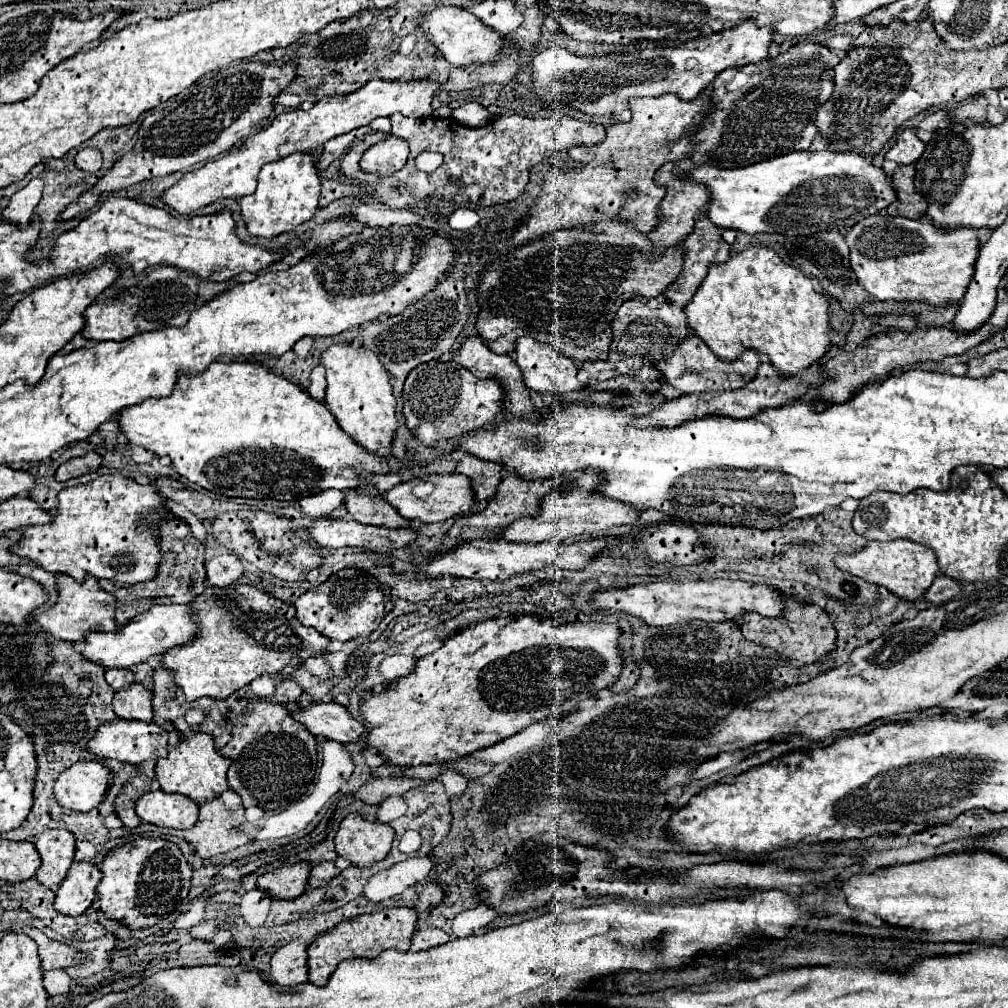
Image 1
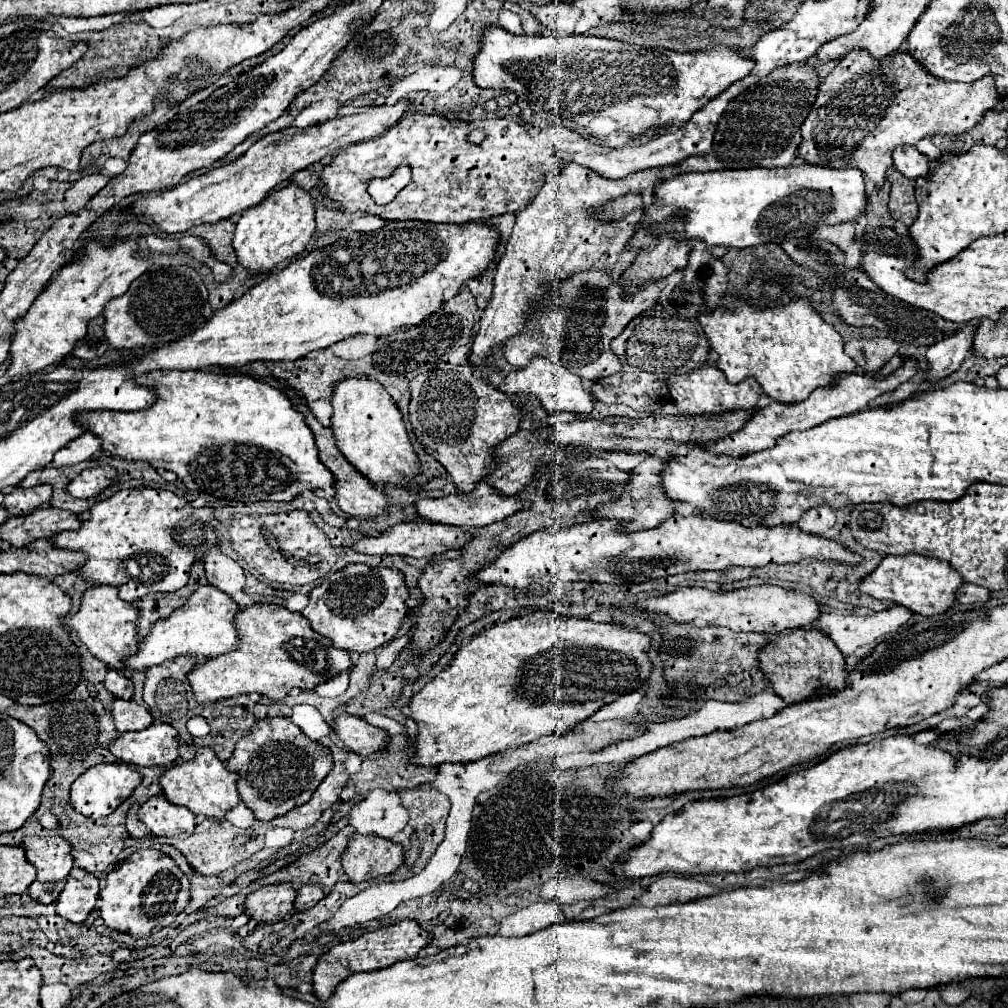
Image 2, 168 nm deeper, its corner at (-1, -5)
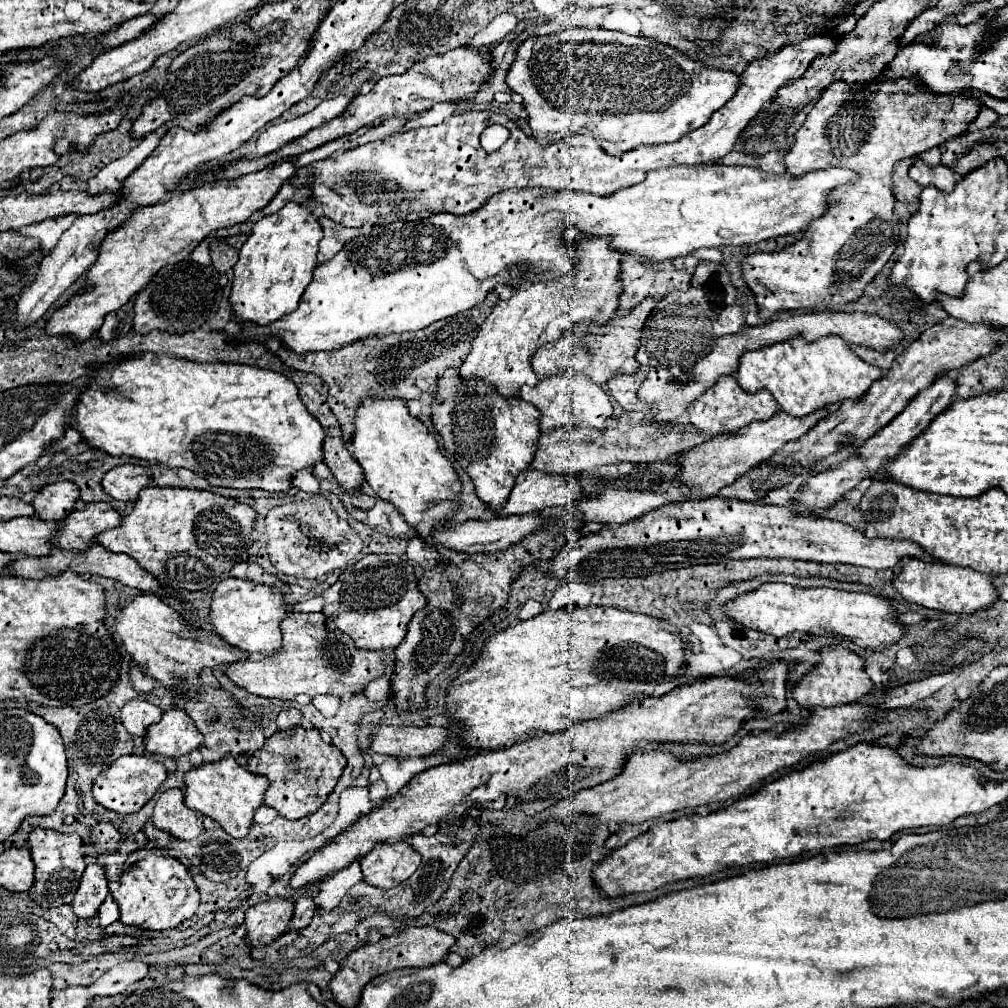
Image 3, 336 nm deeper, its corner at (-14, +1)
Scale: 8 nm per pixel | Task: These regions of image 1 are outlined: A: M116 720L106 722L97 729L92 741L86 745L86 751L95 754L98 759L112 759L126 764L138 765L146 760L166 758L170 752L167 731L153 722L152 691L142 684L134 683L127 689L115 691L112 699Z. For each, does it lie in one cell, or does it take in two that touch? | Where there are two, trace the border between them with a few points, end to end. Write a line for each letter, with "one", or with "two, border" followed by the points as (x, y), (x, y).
A: two, border (117, 718), (146, 722), (152, 721)

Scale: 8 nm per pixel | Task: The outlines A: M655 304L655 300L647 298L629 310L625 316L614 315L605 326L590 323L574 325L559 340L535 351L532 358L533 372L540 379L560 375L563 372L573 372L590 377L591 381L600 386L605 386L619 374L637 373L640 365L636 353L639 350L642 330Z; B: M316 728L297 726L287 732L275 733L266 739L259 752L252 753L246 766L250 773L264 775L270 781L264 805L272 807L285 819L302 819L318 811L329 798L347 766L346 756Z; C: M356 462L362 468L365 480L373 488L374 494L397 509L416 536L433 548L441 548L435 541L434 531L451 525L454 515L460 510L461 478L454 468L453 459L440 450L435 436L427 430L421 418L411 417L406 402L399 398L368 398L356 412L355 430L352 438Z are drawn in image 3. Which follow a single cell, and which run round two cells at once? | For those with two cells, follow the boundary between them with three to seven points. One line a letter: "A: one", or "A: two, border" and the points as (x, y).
A: one
B: one
C: one

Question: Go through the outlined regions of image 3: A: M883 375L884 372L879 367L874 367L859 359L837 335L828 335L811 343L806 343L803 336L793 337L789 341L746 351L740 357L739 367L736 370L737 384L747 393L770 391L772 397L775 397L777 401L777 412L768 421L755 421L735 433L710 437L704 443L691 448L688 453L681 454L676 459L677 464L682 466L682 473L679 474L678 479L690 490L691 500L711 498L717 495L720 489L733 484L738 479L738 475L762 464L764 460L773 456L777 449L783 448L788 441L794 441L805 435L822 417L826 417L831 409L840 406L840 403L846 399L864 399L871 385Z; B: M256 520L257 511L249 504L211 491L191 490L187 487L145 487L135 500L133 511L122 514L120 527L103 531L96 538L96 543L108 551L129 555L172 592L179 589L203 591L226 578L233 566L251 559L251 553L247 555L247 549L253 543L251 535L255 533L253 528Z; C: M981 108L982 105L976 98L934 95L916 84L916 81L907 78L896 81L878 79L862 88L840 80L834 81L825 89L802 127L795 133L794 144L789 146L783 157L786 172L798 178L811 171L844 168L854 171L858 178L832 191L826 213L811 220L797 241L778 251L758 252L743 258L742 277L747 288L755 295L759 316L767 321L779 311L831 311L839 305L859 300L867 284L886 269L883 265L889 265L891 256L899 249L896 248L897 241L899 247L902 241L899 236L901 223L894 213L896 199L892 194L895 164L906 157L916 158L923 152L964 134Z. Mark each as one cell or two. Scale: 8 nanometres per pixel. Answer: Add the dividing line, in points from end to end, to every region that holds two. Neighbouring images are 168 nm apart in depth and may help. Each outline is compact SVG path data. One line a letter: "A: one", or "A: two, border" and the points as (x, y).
A: two, border (830, 409), (828, 407), (817, 409), (804, 416), (792, 416), (787, 412), (778, 410)
B: one
C: one

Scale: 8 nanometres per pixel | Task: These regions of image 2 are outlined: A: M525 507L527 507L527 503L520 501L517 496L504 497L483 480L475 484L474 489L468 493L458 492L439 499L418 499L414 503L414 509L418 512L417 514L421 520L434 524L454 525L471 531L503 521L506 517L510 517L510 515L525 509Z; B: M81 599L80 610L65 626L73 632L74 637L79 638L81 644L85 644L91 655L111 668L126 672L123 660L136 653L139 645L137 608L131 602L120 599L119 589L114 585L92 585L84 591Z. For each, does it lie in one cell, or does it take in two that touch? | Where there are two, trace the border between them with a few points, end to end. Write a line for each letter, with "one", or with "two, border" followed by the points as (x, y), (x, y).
A: one
B: one

